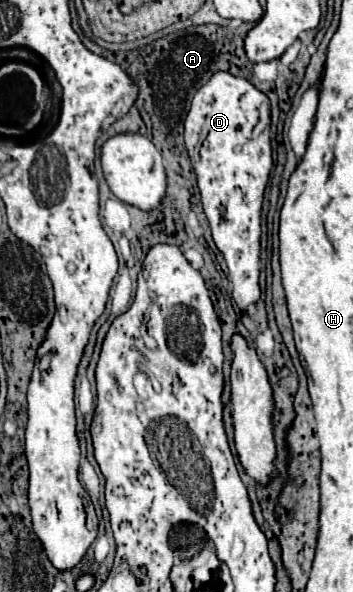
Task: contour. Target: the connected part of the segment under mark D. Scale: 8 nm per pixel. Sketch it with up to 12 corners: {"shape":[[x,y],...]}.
{"shape":[[216,72],[184,140],[232,298],[260,300],[272,148],[246,78]]}

